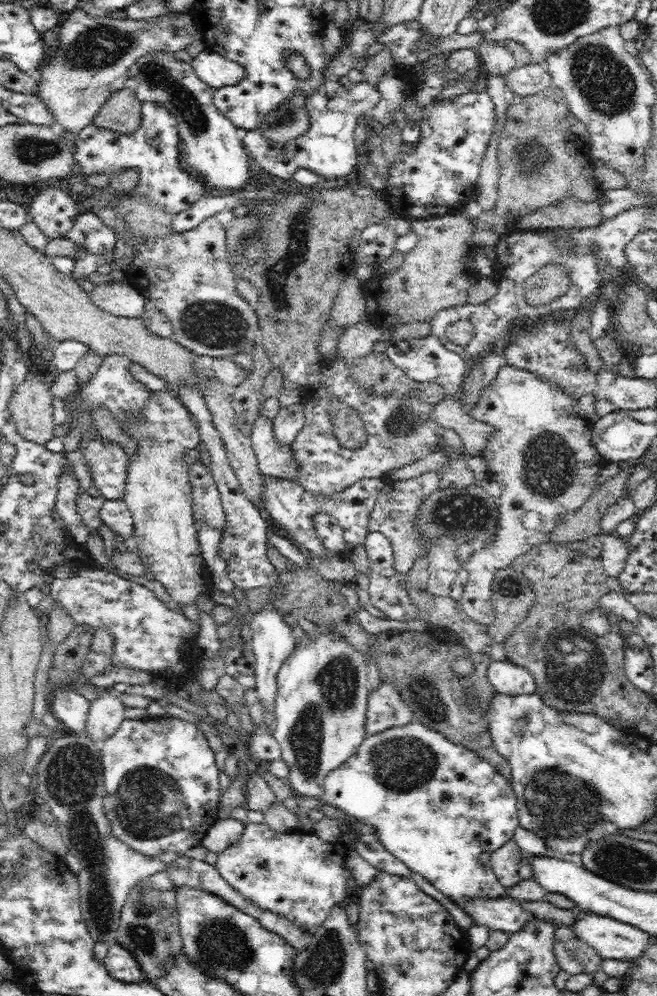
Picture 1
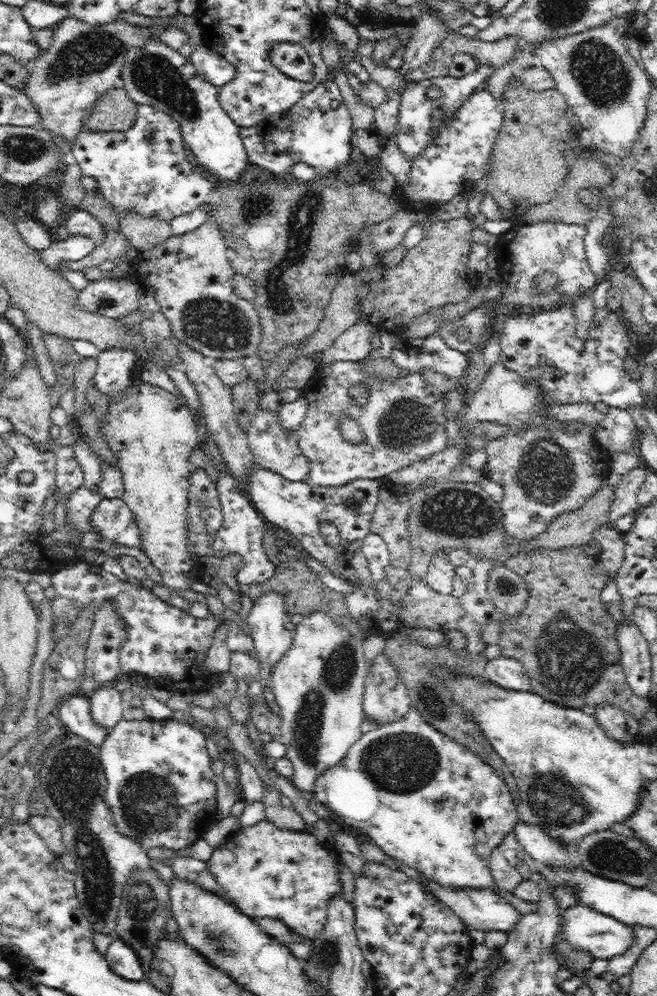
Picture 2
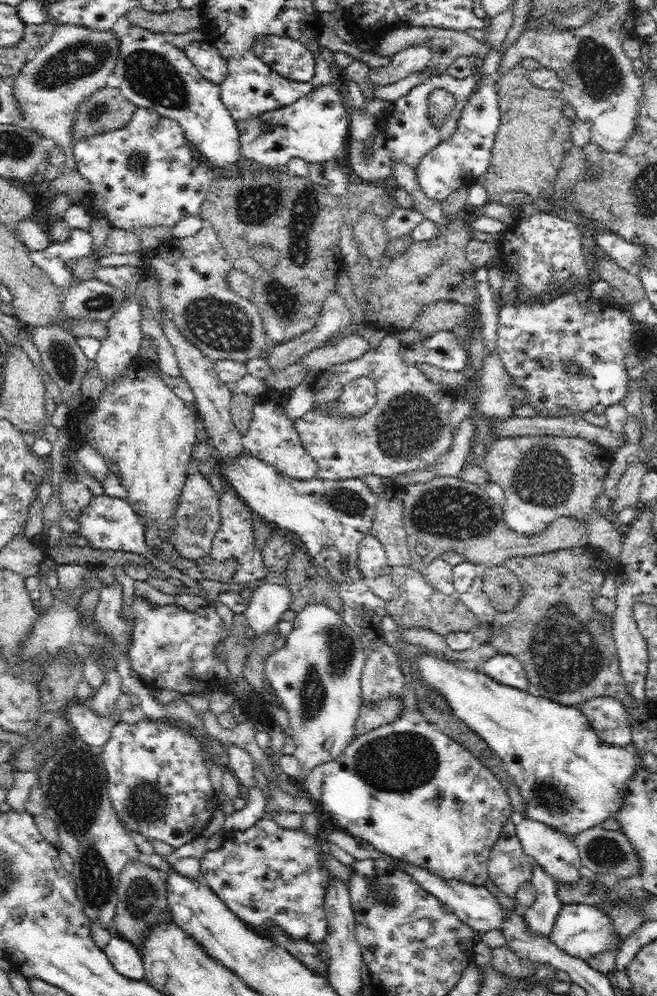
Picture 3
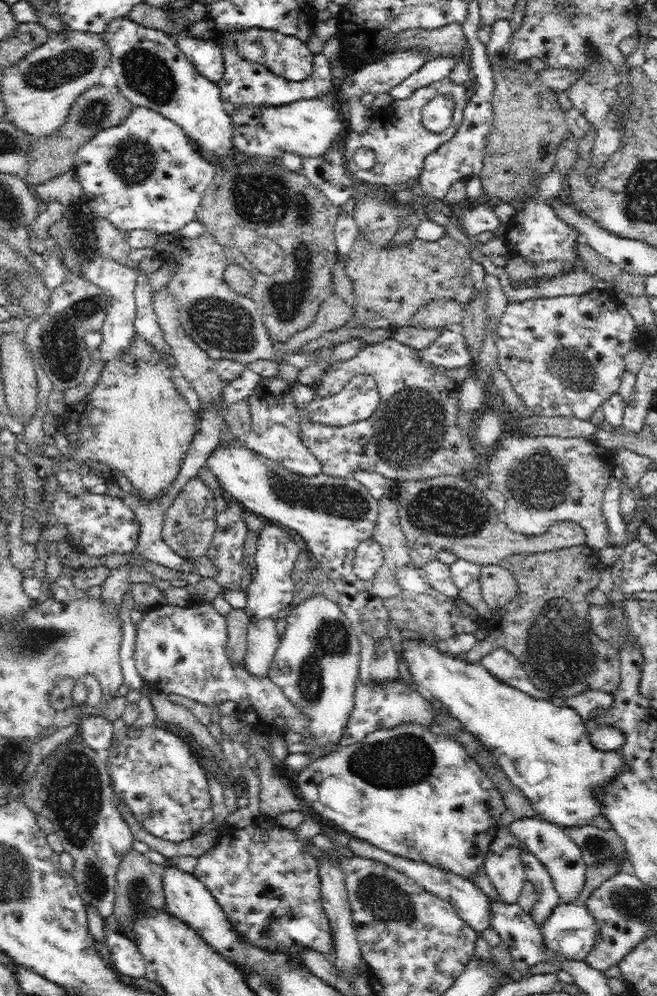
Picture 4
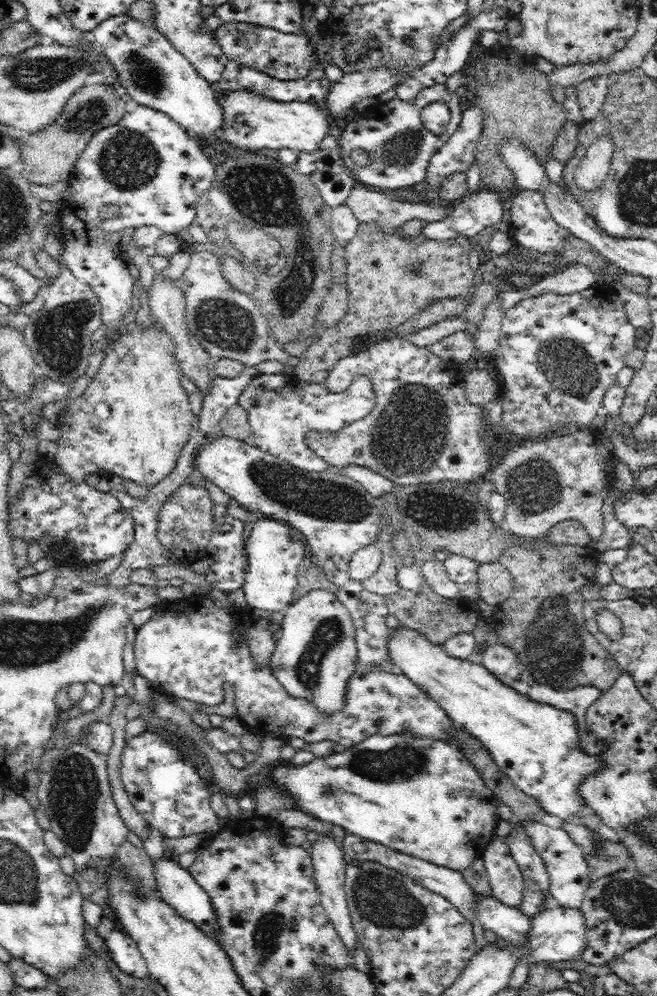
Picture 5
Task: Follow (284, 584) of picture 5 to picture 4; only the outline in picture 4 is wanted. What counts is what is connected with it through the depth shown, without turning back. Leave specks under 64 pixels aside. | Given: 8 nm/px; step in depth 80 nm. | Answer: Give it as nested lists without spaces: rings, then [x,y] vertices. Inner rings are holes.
[[[265,521],[257,539],[255,553],[256,567],[253,569],[253,581],[244,592],[247,598],[245,611],[251,620],[272,619],[274,614],[284,610],[293,601],[294,583],[291,577],[295,562],[299,559],[300,547],[289,532],[281,529],[280,525]]]

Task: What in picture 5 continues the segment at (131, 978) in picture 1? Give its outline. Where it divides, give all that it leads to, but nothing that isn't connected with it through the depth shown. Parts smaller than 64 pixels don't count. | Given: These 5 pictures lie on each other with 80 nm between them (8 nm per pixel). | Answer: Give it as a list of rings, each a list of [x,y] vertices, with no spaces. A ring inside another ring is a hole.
[[[117,927],[108,935],[106,944],[109,956],[123,972],[139,979],[149,976],[144,957],[137,947],[136,941],[129,934]]]

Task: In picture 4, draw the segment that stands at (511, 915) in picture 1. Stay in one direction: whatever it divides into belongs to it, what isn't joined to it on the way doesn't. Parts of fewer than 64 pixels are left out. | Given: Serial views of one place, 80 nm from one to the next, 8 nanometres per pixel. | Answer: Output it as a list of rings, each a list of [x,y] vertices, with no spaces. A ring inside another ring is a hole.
[[[350,836],[349,849],[352,850],[354,856],[360,858],[370,858],[382,862],[392,869],[399,871],[408,878],[412,878],[418,885],[422,886],[427,892],[442,898],[449,902],[456,913],[466,922],[476,933],[482,933],[484,930],[491,928],[491,919],[493,918],[490,906],[491,899],[470,879],[464,879],[459,875],[448,873],[448,870],[438,869],[421,861],[414,861],[403,858],[390,852],[386,852],[378,846],[374,846],[365,840],[356,836]]]

